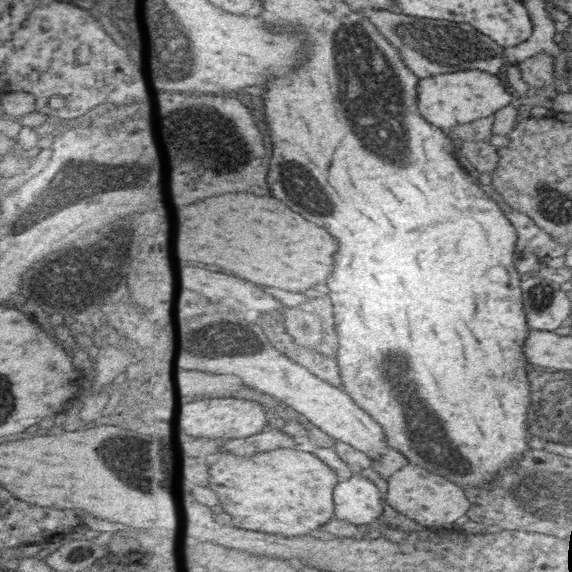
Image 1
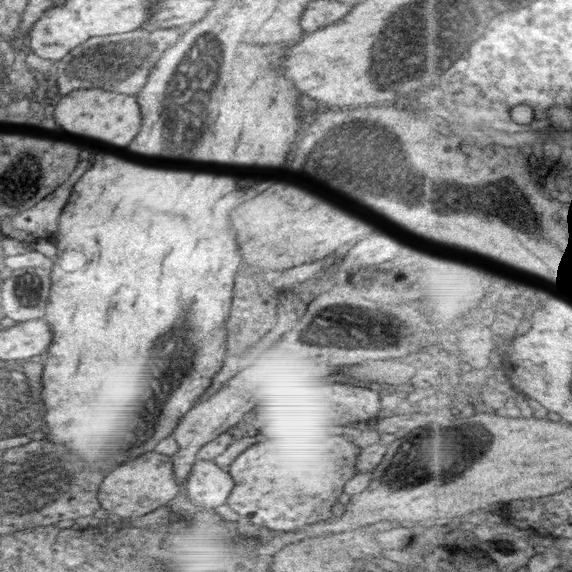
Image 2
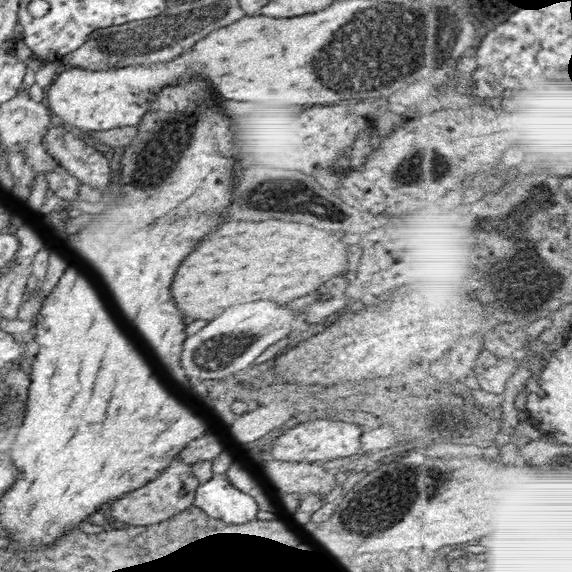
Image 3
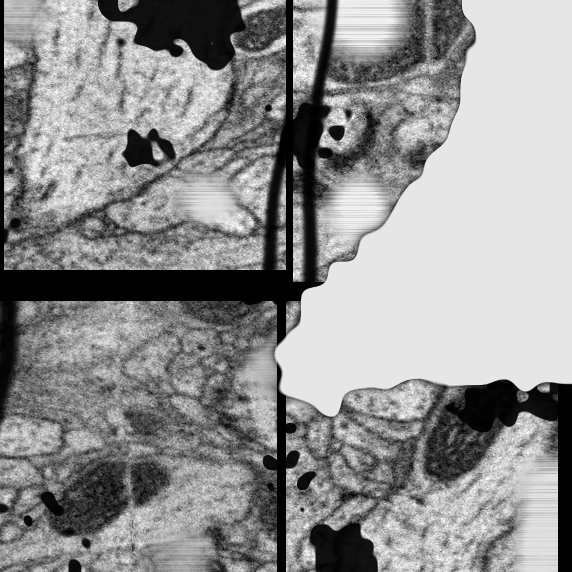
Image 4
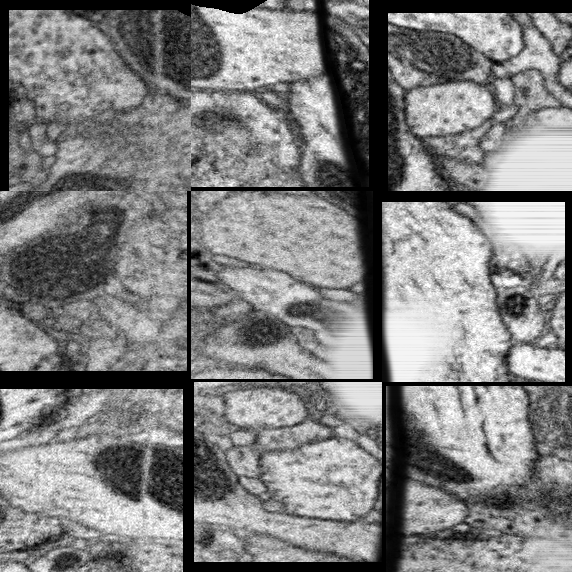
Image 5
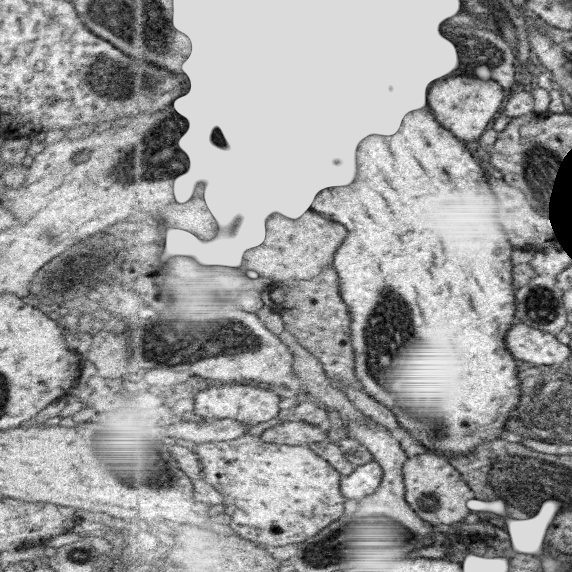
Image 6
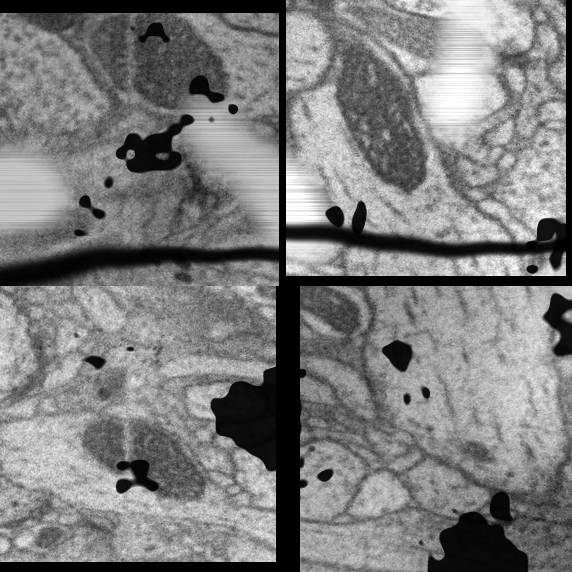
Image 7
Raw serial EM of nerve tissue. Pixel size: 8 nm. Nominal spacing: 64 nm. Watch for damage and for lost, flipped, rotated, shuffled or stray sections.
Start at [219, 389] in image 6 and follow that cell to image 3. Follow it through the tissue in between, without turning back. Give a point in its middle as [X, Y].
[320, 440]

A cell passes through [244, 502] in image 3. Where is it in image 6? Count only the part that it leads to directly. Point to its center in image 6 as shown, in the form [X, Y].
[365, 479]

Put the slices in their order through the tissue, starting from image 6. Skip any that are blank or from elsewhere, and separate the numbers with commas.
6, 2, 1, 5, 7, 4, 3

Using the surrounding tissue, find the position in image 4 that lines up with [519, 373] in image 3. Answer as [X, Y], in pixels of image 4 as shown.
[220, 378]

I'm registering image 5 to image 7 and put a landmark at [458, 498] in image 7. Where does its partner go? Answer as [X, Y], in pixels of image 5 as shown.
[425, 518]

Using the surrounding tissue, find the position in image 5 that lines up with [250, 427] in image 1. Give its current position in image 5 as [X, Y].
[291, 415]

